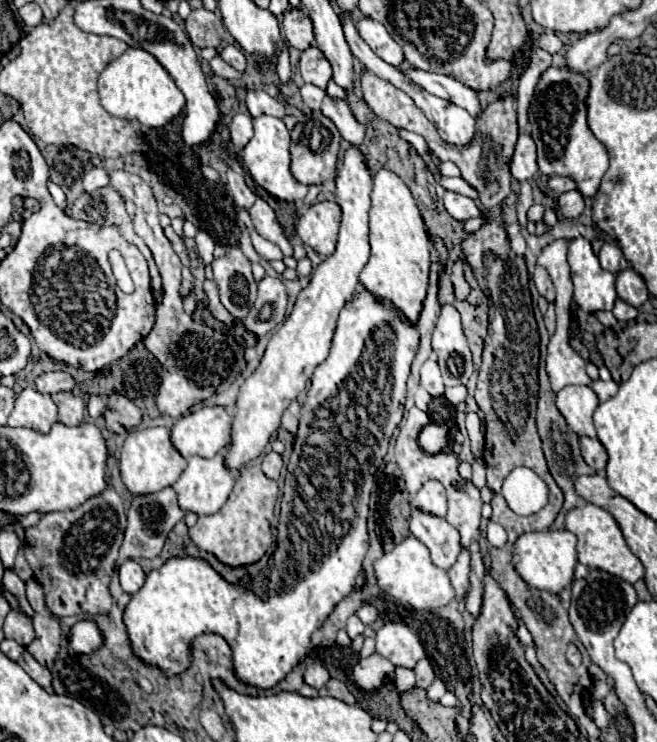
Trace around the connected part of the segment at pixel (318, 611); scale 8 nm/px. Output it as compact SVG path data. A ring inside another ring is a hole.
M361 290L359 294L355 294L341 310L339 320L337 320L337 330L333 336L333 344L331 344L331 352L327 356L325 362L321 362L311 378L311 390L307 392L307 402L301 408L301 420L299 420L299 432L295 436L293 442L293 452L291 452L291 460L287 464L287 474L285 474L285 490L283 490L283 500L281 500L281 514L279 514L279 526L277 526L277 548L271 554L269 562L267 562L267 570L269 570L269 596L267 600L261 600L253 590L249 590L245 586L245 580L239 580L237 584L229 584L225 578L221 578L219 572L213 570L213 566L203 560L203 558L193 558L193 556L173 556L169 558L161 568L151 570L147 574L147 580L143 584L143 588L133 594L131 602L125 608L125 626L129 632L129 640L131 646L135 650L135 654L149 662L159 666L167 676L175 676L181 674L187 666L189 666L189 654L191 654L191 640L199 634L205 632L213 632L219 634L227 640L227 644L233 650L233 664L235 664L235 672L237 676L247 682L253 684L257 688L273 688L279 680L283 680L293 668L295 664L299 664L299 660L309 652L311 646L311 636L315 630L319 630L323 626L323 622L329 618L329 614L333 612L333 608L337 606L339 600L343 600L355 586L355 578L361 572L361 564L363 558L367 554L369 548L369 536L367 536L367 514L369 514L369 492L375 480L375 472L383 460L383 456L387 454L387 444L389 438L393 434L393 430L397 428L397 424L401 422L403 416L403 404L405 404L405 382L409 378L409 368L411 362L417 354L419 348L419 326L409 324L405 320L405 316L401 316L401 312L397 312L397 308L393 308L393 304L381 304L381 300L377 300L369 290Z

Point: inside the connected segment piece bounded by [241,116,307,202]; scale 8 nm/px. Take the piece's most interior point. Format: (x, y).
(267, 158)

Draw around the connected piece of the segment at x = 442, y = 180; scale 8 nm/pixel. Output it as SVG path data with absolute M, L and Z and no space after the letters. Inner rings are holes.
M427 167L427 170L432 173L437 183L443 186L446 190L457 192L473 200L477 200L479 198L479 193L474 188L472 188L462 177L448 178L443 175L438 175L429 167Z

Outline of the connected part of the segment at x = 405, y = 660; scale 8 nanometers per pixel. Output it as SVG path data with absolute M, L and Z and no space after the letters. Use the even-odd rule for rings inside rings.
M387 622L383 628L377 630L375 642L377 642L375 652L385 656L393 666L413 668L417 660L425 656L419 636L405 624Z

